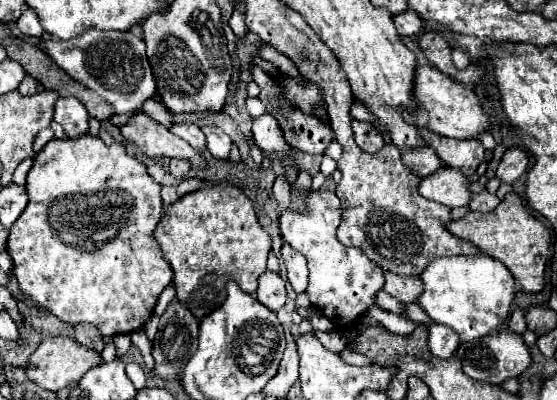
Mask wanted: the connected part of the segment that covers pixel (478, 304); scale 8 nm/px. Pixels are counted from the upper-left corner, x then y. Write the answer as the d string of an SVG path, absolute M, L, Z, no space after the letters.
M460 255L460 257L436 257L428 263L422 279L422 293L416 303L428 313L434 323L448 325L458 333L460 343L480 339L504 323L510 313L514 299L514 277L512 273L496 259L488 255Z

